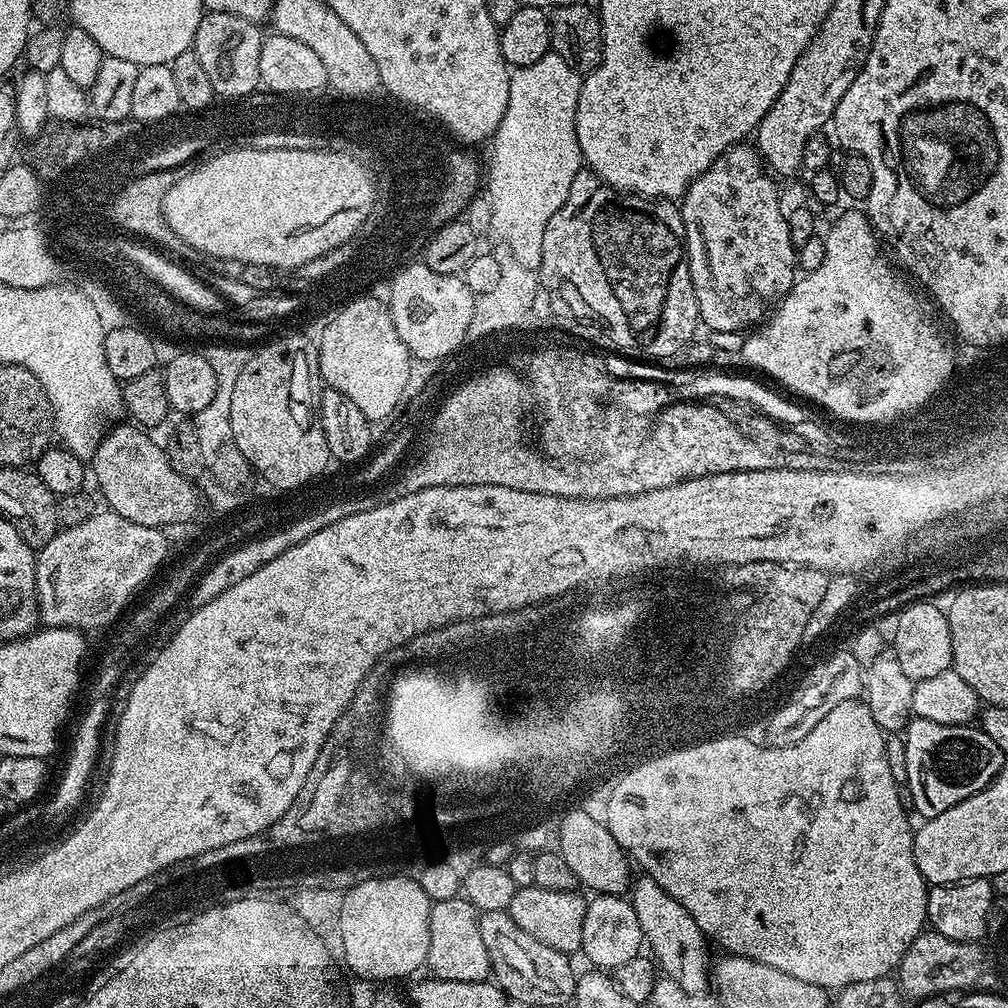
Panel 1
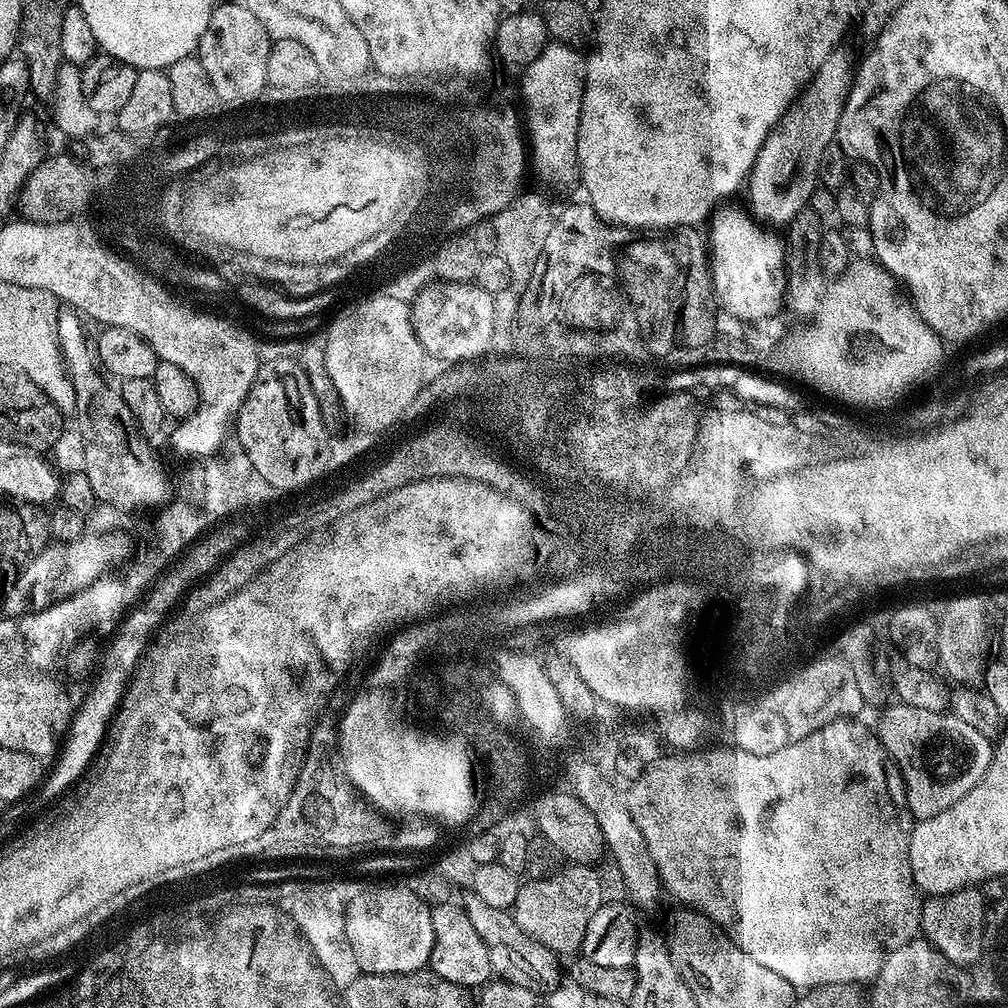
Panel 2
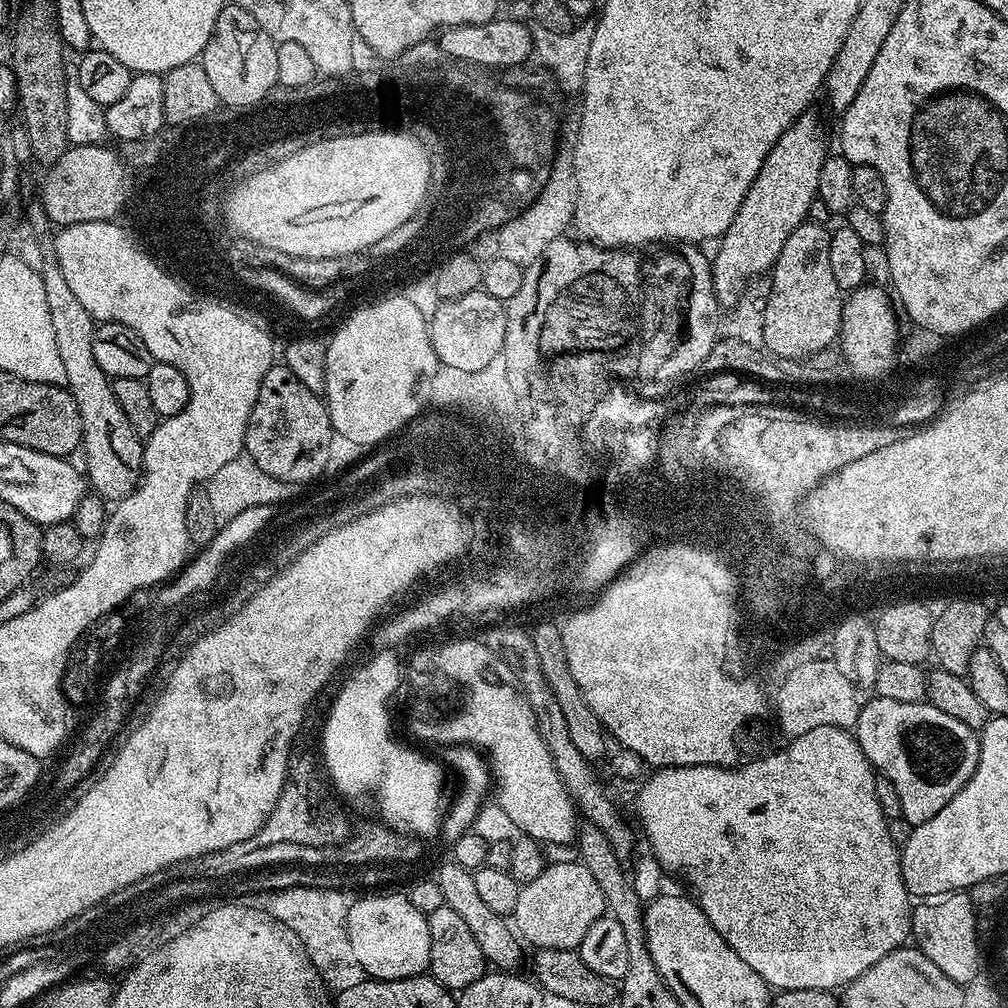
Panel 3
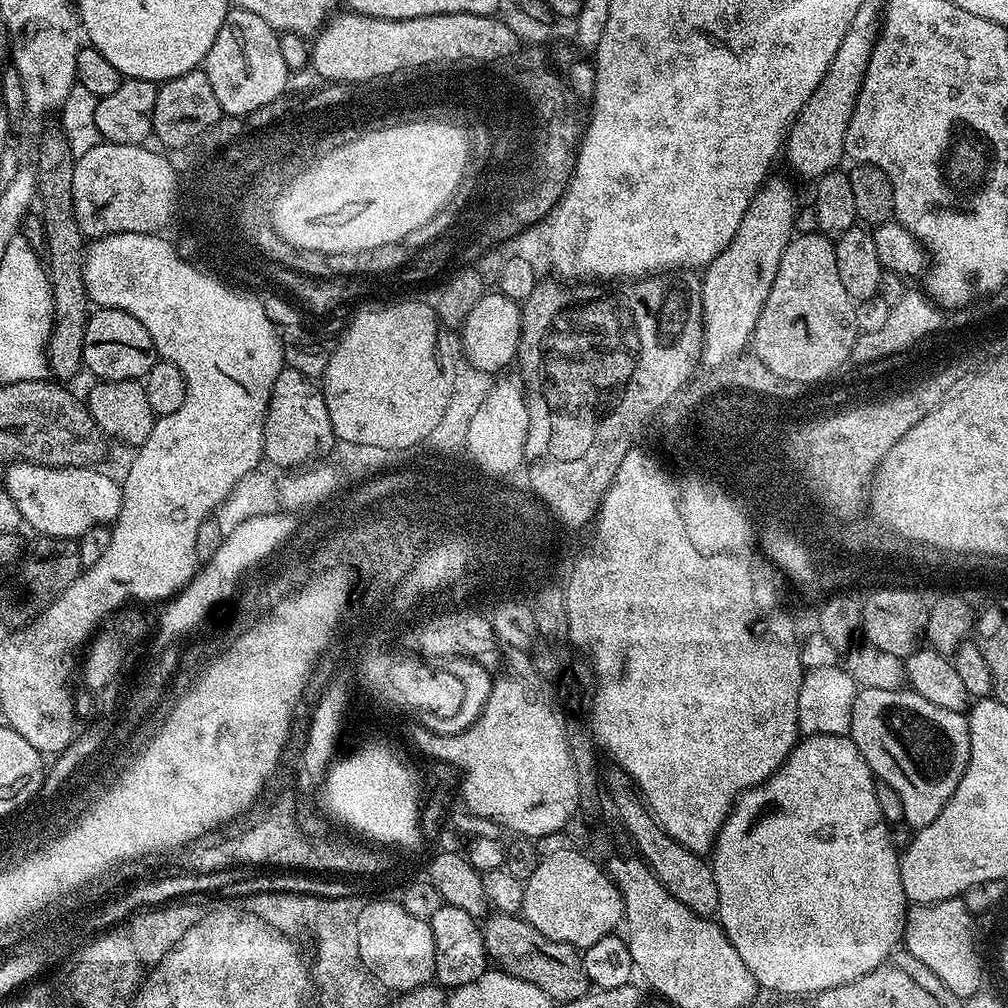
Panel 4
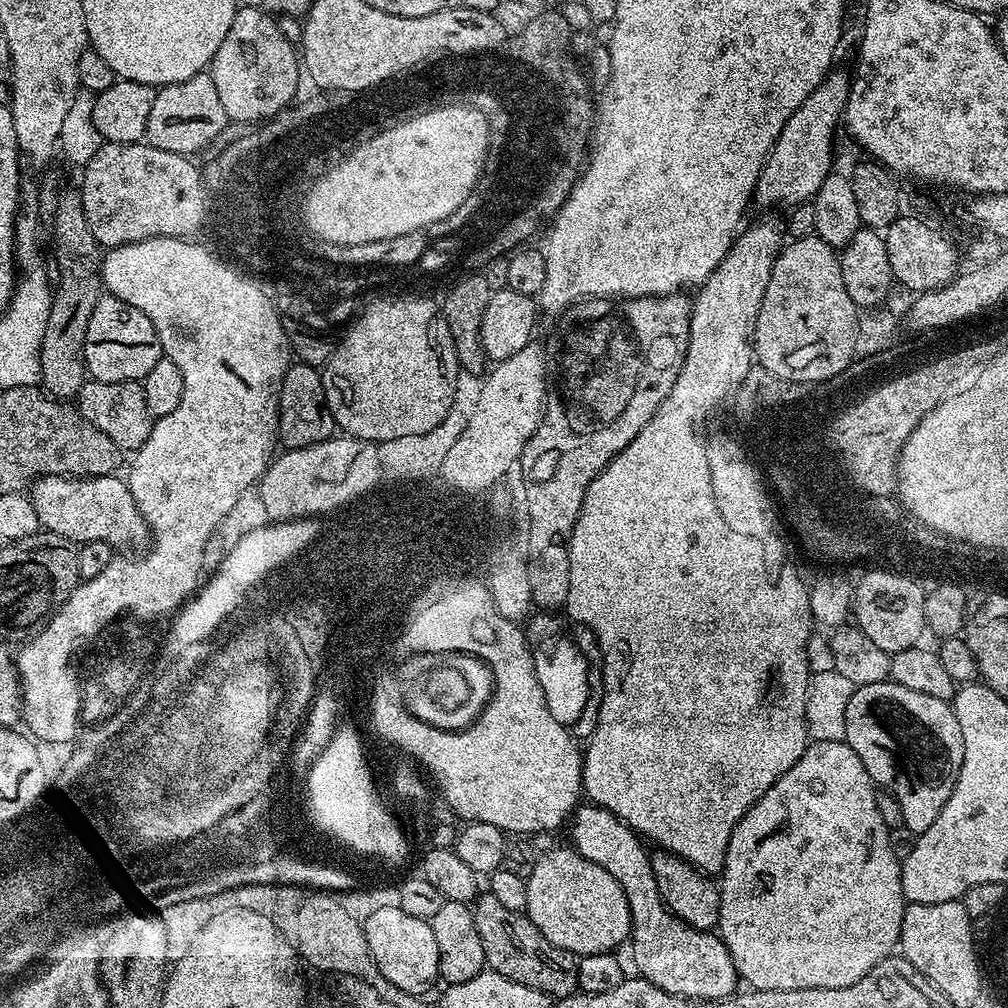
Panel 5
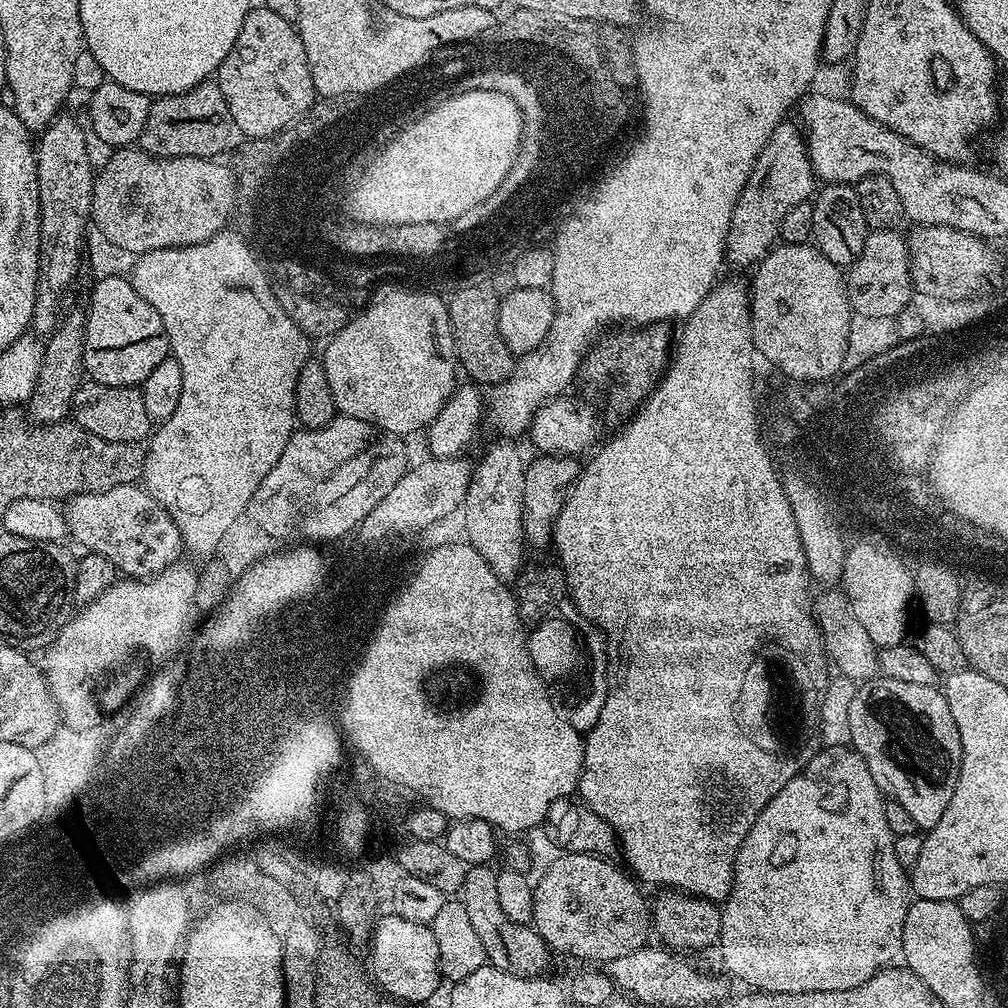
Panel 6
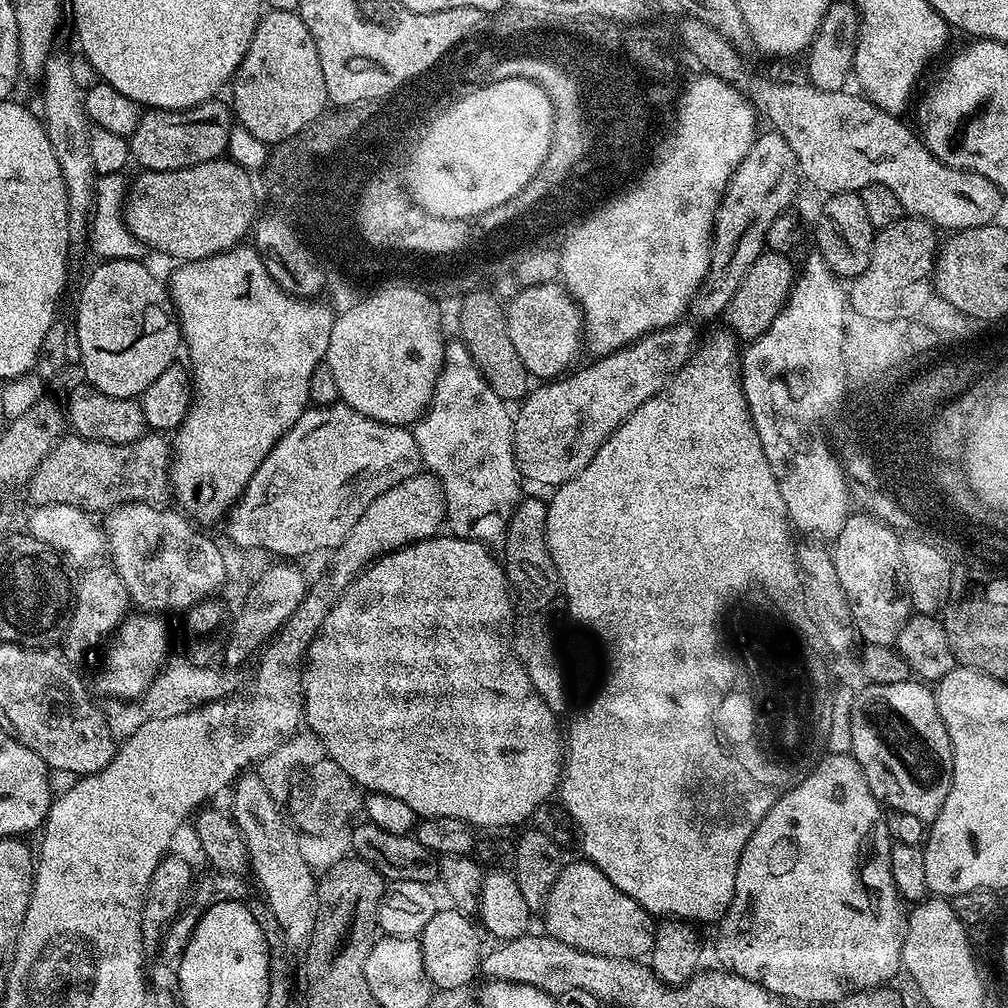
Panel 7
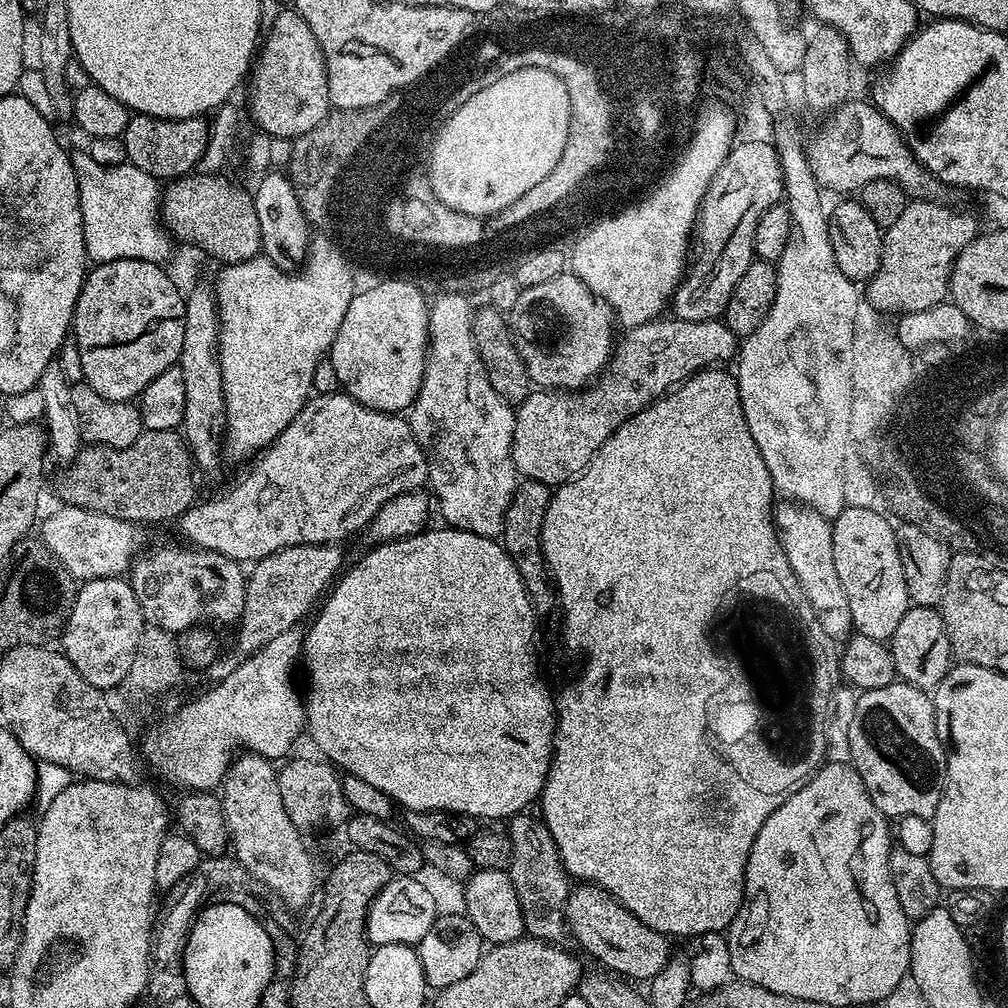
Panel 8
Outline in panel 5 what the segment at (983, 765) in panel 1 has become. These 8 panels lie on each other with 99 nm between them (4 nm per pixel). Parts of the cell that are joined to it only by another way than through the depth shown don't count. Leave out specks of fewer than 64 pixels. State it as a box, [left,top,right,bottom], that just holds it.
[843,679,964,834]

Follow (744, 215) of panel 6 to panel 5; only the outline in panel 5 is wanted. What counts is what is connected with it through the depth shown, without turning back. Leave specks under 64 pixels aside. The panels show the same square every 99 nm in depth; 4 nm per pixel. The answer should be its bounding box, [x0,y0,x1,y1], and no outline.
[754,70,851,208]

